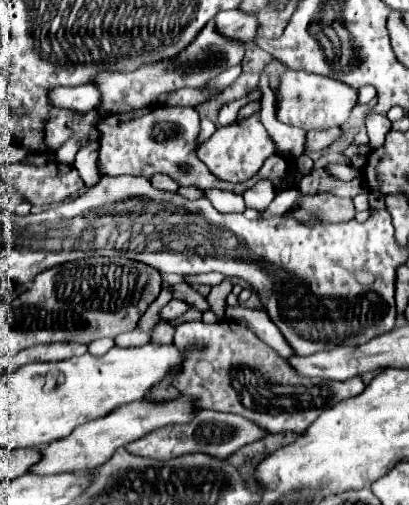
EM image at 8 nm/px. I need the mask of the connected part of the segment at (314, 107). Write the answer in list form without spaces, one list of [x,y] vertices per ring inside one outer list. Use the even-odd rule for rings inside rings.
[[[288,69],[282,75],[282,83],[278,89],[276,117],[278,121],[286,125],[300,127],[304,131],[342,127],[348,121],[356,103],[358,103],[358,89],[346,83],[338,83],[336,79],[330,79],[330,77],[320,77],[320,75]]]

